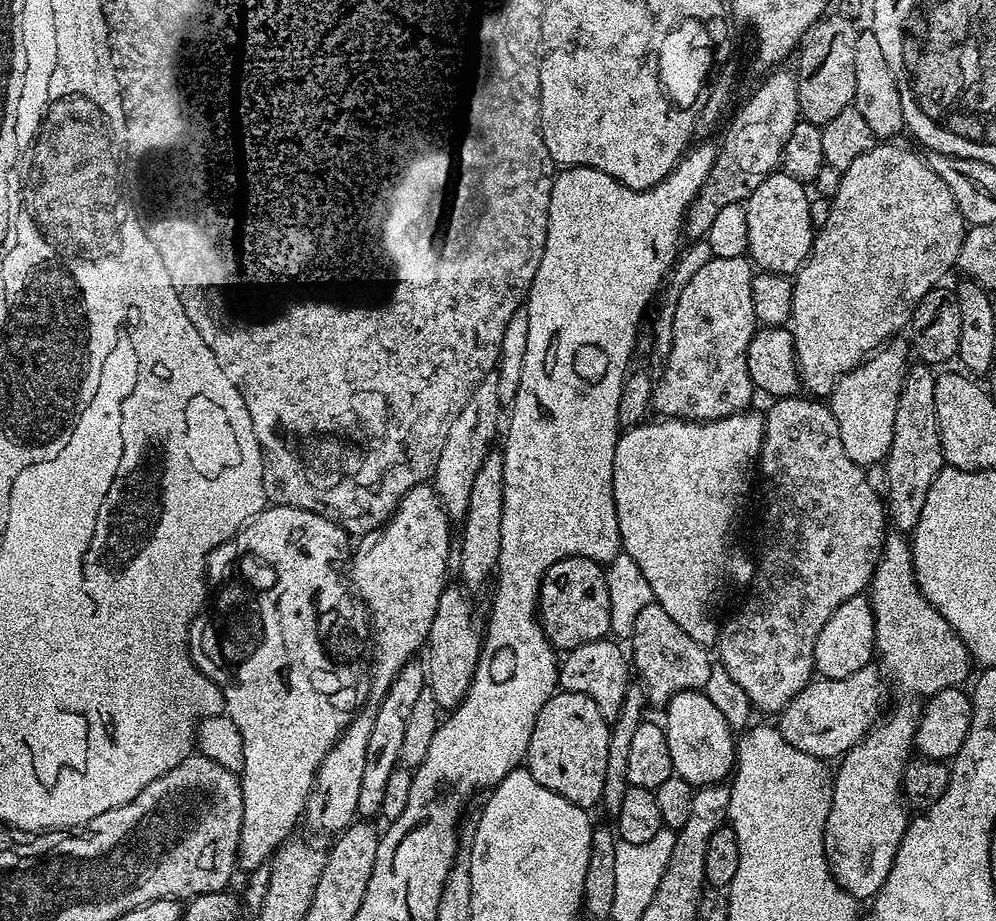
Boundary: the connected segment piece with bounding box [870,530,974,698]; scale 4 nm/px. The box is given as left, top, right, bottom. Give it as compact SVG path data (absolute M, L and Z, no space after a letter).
M892 530L885 535L884 549L872 575L870 599L876 619L878 660L889 681L892 679L906 695L919 698L965 683L974 661L960 635L916 585L912 545L905 533Z

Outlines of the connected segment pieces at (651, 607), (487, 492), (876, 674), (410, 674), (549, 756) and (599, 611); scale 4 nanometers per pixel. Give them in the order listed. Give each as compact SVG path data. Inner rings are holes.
M650 603L646 606L646 610L639 612L638 618L634 622L630 643L632 643L630 660L634 665L635 675L636 672L640 675L638 683L644 689L644 695L649 705L664 706L669 700L683 692L698 692L707 689L708 679L712 676L712 664L714 668L713 657L712 660L708 657L709 649L705 645L694 642L694 638L690 638L690 634L686 634L686 630L682 630L682 626L678 626L678 622L674 622L674 618L670 618L670 614L666 614L666 610L662 610L660 604Z
M500 450L489 452L482 462L481 469L474 476L474 486L470 488L470 506L466 510L462 527L464 533L460 536L460 580L459 583L465 589L480 588L484 583L489 583L490 577L495 573L498 554L502 550L502 502L504 501L504 479L502 478L502 466L504 465L504 453Z
M876 666L858 670L858 674L850 674L850 678L841 680L813 679L779 713L778 727L782 738L786 738L790 746L818 760L835 761L859 744L861 738L868 735L881 719L880 711L884 708L883 683L881 669Z
M416 660L404 664L394 682L390 682L390 690L386 698L376 708L374 727L370 730L370 743L366 746L366 766L362 769L362 786L358 789L356 815L360 818L372 818L372 815L384 804L388 796L388 783L392 780L392 771L401 763L400 751L402 738L406 734L406 726L410 722L410 710L414 710L418 702L418 694L426 690L426 672L423 665Z
M557 690L536 712L534 734L528 736L528 773L546 790L554 790L578 807L592 810L601 803L606 778L606 754L610 750L610 722L594 706L594 698L581 692Z
M583 554L554 562L540 582L538 619L553 649L571 650L586 642L603 640L612 631L610 626L610 594L608 577L595 559Z

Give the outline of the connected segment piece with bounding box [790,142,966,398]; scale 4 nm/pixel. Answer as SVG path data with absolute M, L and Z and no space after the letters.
M878 142L866 154L862 154L850 167L843 169L840 173L840 185L838 194L830 197L832 209L830 218L826 218L826 226L822 226L815 233L812 241L812 253L808 261L795 273L792 289L794 290L794 306L792 307L792 318L790 327L794 346L796 347L796 364L800 368L800 378L805 389L809 388L811 395L816 398L831 397L836 388L836 381L840 380L848 372L853 372L863 360L878 348L884 347L885 343L900 331L907 329L912 323L912 315L918 306L920 299L925 296L931 288L937 287L940 280L959 261L962 242L966 231L966 221L961 214L958 202L954 200L954 194L950 192L950 186L942 182L928 164L927 159L908 148L903 148L900 142Z

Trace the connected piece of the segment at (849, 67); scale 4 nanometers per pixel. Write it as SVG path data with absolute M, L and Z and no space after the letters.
M837 14L825 15L810 29L799 49L800 65L795 65L800 115L811 124L823 126L842 110L853 107L854 42L858 42L858 24Z

